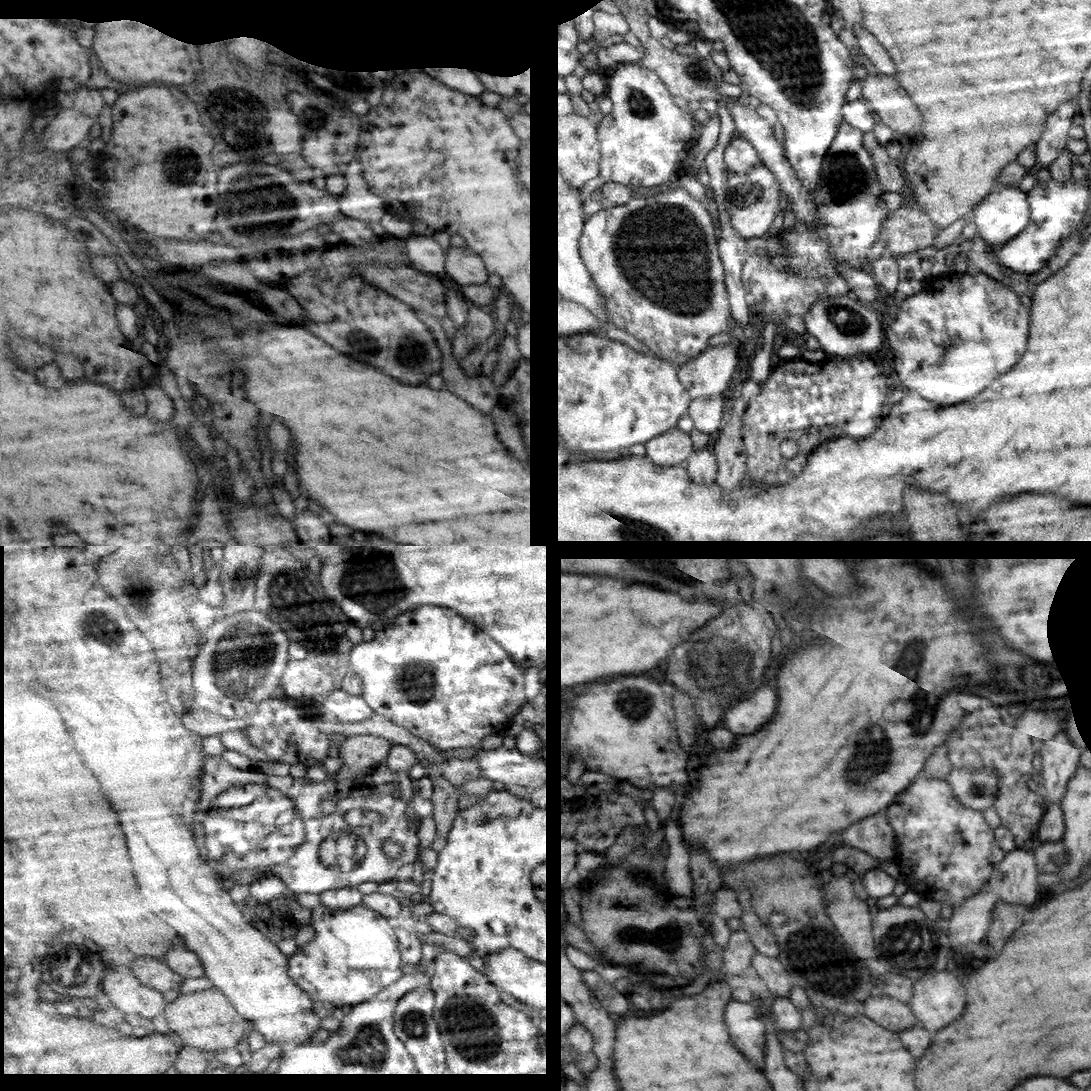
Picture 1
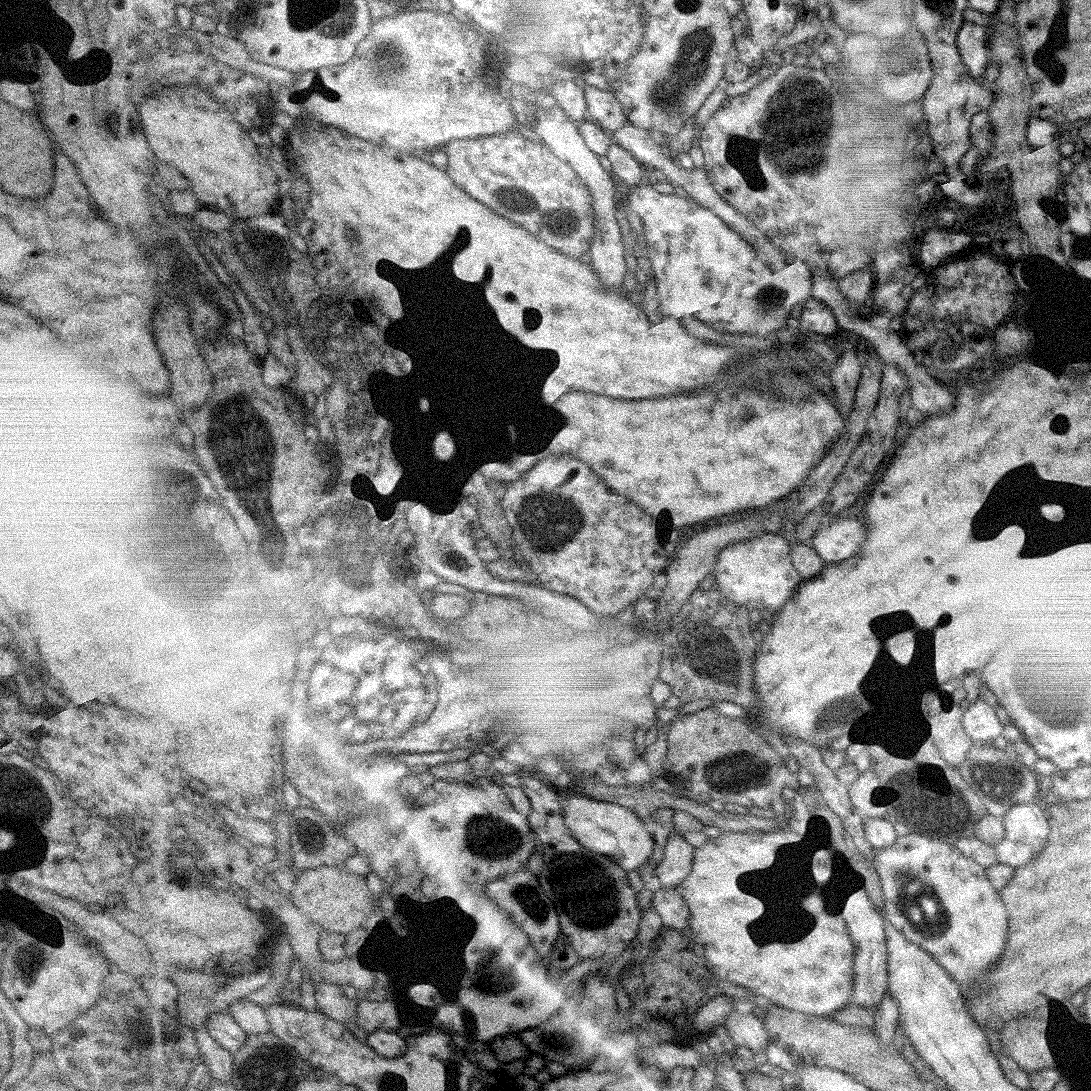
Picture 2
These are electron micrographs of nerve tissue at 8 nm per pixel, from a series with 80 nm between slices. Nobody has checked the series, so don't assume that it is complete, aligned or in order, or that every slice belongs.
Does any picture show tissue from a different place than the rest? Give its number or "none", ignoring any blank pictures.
none

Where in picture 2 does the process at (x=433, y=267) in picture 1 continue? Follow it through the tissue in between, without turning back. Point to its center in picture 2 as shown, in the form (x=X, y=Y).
(x=573, y=100)

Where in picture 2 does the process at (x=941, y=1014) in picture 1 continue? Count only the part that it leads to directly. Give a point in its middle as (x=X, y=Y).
(x=1026, y=826)

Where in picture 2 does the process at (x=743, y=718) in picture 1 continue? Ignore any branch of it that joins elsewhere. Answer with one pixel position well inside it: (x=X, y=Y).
(x=843, y=538)

